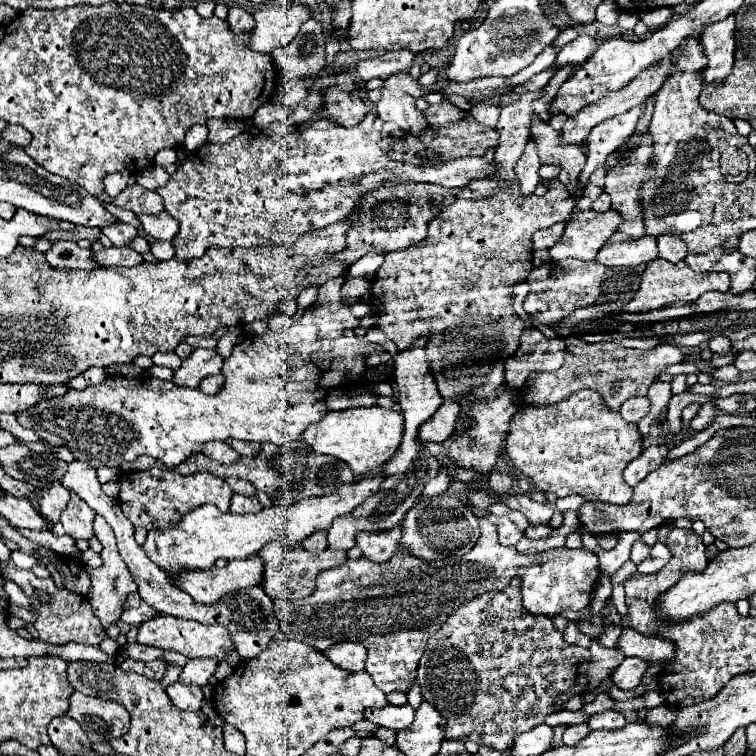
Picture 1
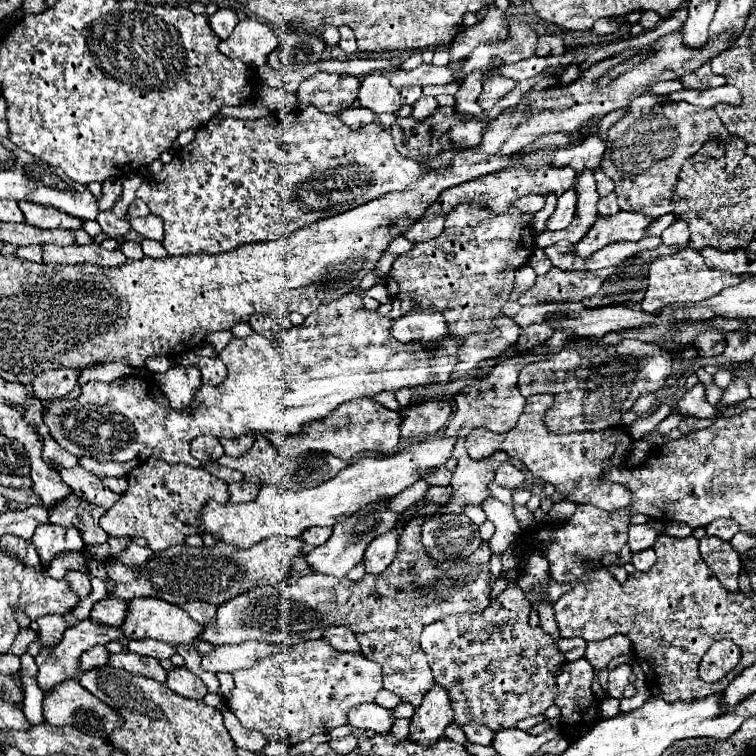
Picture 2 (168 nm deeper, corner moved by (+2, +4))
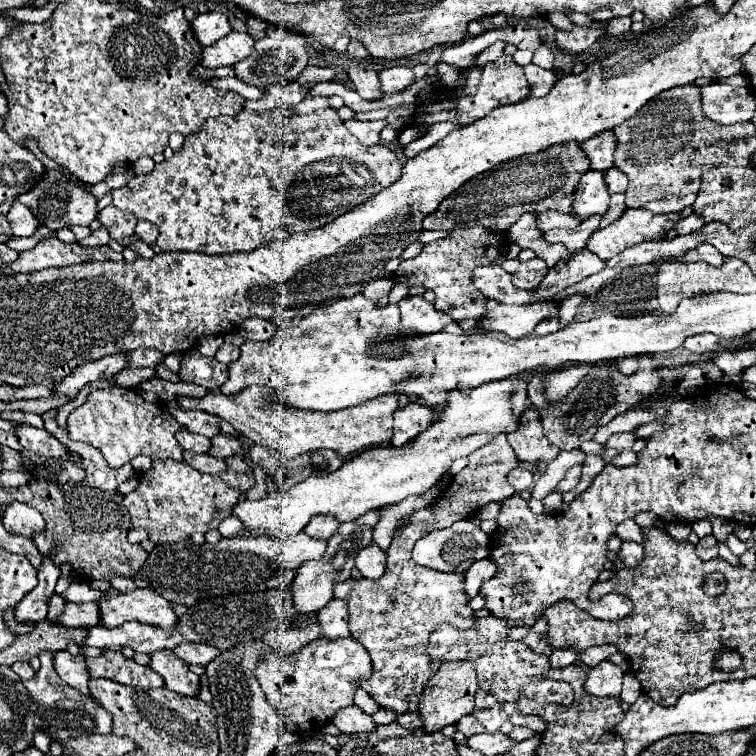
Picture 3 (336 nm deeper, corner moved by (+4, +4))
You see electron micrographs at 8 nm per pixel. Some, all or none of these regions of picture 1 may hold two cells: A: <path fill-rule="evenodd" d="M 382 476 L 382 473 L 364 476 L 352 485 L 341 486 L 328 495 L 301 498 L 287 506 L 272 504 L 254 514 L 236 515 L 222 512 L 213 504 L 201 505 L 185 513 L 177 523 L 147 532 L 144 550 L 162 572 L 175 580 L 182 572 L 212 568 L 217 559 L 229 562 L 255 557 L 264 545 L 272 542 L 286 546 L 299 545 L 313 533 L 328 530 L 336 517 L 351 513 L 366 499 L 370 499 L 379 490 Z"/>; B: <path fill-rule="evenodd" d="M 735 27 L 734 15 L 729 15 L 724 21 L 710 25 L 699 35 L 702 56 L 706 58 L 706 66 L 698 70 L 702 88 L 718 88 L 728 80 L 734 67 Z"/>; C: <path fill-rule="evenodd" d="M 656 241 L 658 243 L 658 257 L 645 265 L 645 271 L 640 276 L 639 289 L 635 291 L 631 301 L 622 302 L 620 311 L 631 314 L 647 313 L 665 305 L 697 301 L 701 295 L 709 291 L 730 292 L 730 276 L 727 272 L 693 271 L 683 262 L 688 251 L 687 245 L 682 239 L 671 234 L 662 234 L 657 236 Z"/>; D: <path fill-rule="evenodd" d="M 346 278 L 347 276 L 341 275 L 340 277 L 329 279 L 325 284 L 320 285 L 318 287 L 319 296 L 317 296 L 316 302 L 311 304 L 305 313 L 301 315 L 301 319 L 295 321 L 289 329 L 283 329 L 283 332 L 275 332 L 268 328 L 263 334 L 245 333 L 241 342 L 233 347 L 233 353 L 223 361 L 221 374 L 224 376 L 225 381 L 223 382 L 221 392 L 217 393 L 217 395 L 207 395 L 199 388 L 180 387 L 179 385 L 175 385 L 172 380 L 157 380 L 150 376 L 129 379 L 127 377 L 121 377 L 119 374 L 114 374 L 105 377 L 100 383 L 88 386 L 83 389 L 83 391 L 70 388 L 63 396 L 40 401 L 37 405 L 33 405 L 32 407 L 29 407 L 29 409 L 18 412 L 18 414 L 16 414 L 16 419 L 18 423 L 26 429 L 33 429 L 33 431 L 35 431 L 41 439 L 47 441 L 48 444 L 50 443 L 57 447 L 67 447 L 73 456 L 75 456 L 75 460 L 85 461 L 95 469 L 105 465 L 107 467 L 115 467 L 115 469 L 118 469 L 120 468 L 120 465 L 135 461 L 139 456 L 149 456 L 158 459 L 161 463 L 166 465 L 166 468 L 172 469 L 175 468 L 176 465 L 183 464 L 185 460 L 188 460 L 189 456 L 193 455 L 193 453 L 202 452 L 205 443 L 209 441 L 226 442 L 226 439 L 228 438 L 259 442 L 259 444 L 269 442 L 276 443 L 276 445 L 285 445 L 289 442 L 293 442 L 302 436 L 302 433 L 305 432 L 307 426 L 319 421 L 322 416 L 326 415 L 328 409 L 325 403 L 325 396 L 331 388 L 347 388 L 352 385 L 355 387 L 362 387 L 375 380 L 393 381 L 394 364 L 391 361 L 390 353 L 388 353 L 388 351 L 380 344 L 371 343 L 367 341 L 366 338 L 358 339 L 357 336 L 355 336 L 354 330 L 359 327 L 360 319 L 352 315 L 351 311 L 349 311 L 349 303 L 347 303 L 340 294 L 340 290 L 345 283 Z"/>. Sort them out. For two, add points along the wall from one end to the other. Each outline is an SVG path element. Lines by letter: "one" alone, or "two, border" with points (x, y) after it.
A: one
B: one
C: two, border (658, 256), (660, 255), (671, 262), (682, 260)
D: one

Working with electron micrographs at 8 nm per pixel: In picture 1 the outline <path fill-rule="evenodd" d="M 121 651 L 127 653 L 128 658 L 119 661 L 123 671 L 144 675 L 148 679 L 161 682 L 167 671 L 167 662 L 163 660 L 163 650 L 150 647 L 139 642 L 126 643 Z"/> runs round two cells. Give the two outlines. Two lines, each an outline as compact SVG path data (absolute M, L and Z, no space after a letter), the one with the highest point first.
M139 642L126 643L125 647L121 648L121 651L125 651L128 655L128 659L135 661L156 661L156 659L163 659L163 650L157 647L150 647L143 645Z
M125 658L119 661L119 667L121 667L123 671L144 675L145 677L148 677L148 679L153 679L153 681L157 682L161 682L161 679L163 679L163 676L166 674L167 665L167 662L163 659L142 662Z

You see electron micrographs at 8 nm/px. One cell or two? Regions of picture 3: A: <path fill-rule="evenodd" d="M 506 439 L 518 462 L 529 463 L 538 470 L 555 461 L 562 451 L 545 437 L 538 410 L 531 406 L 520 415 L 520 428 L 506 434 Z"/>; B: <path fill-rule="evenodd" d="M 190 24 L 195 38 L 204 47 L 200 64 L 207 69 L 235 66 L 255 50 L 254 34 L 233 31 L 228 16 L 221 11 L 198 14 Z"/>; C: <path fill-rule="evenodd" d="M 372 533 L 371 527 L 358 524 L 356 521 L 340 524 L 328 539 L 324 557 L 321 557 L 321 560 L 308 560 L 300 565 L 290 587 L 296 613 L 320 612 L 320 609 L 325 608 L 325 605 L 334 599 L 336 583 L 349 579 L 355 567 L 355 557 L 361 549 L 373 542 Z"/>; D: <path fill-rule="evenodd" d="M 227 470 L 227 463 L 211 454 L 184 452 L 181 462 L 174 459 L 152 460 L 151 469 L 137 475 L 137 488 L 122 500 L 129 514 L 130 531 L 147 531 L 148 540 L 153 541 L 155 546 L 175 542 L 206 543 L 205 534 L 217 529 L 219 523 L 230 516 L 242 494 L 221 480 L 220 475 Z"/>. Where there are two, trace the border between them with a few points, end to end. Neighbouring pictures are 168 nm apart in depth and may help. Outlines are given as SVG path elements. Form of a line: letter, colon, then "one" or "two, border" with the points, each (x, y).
A: one
B: two, border (232, 30), (218, 39), (204, 47)
C: one
D: two, border (184, 460), (201, 472), (217, 474), (219, 476)

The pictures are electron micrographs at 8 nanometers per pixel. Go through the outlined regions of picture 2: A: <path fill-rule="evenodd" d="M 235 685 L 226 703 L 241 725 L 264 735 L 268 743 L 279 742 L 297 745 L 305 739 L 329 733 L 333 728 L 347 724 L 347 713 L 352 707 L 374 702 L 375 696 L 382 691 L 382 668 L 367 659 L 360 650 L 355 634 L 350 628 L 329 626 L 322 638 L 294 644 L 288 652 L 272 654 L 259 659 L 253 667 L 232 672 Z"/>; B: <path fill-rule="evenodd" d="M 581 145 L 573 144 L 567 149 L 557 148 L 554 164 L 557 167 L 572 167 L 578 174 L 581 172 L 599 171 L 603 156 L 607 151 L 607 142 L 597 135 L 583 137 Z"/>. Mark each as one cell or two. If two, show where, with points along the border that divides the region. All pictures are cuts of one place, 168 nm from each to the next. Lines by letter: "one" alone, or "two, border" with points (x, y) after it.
A: two, border (322, 638), (338, 650), (359, 650)
B: one

